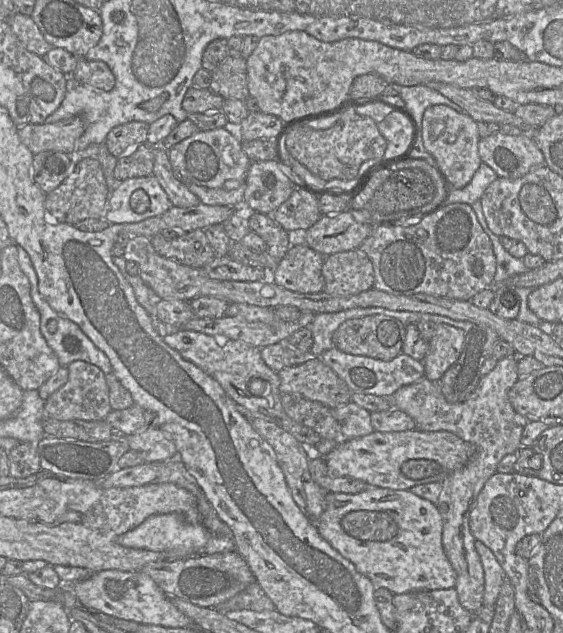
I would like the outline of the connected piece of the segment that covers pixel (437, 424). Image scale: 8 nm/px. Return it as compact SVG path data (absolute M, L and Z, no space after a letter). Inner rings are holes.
M518 356L500 359L495 368L483 376L472 394L463 402L448 402L438 381L422 378L402 386L392 396L392 409L405 412L414 419L418 430L449 431L475 448L468 463L442 481L442 490L436 507L442 517L442 545L444 552L456 573L458 599L462 607L475 615L483 605L484 571L475 549L476 539L470 527L470 513L480 491L497 472L501 459L515 453L521 447L521 438L528 420L517 413L508 398L508 391L520 378L517 369Z

